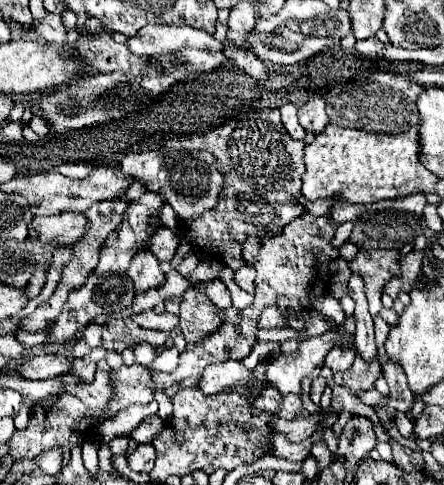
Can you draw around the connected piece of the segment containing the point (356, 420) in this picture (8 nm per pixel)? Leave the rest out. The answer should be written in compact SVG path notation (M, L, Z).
M354 416L352 420L348 420L338 438L338 456L342 456L346 460L346 468L350 468L358 464L370 450L374 450L374 446L374 424L364 416Z

